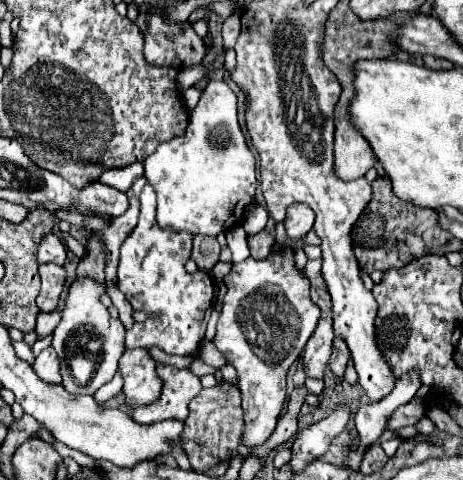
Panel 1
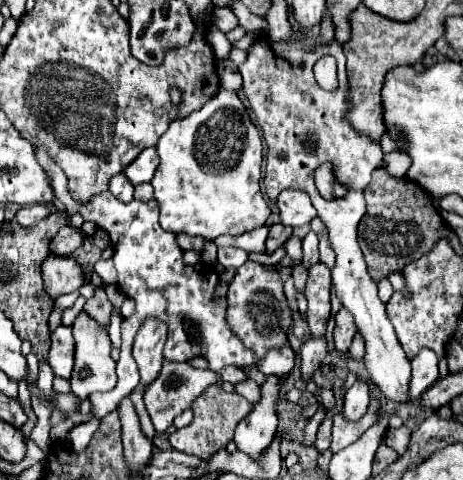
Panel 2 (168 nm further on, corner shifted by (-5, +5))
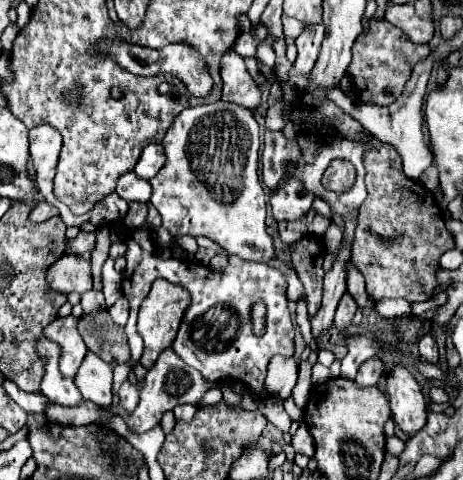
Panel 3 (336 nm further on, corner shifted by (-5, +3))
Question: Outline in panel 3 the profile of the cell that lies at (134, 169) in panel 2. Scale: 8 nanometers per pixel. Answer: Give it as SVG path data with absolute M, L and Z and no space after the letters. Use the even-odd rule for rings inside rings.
M151 143L143 149L139 163L135 165L135 173L141 179L153 179L159 169L165 165L165 153L163 153L163 145L161 143Z

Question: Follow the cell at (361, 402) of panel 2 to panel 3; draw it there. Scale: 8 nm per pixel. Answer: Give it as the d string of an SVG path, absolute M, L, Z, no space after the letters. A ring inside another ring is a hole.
M373 357L373 359L367 359L367 361L359 367L359 373L357 373L355 381L357 381L357 385L359 385L359 387L377 385L379 377L381 377L381 375L385 375L385 373L389 373L387 365L385 365L381 359Z

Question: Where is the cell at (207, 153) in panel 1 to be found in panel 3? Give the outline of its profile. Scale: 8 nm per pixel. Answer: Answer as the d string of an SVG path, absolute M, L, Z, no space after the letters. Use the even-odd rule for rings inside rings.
M225 101L187 107L175 117L175 123L163 137L163 147L167 163L151 181L153 197L149 199L149 203L159 211L163 227L173 233L173 237L205 235L221 245L229 255L237 255L243 261L267 263L275 259L273 237L265 229L265 193L257 177L261 141L259 125L253 119L253 113Z

